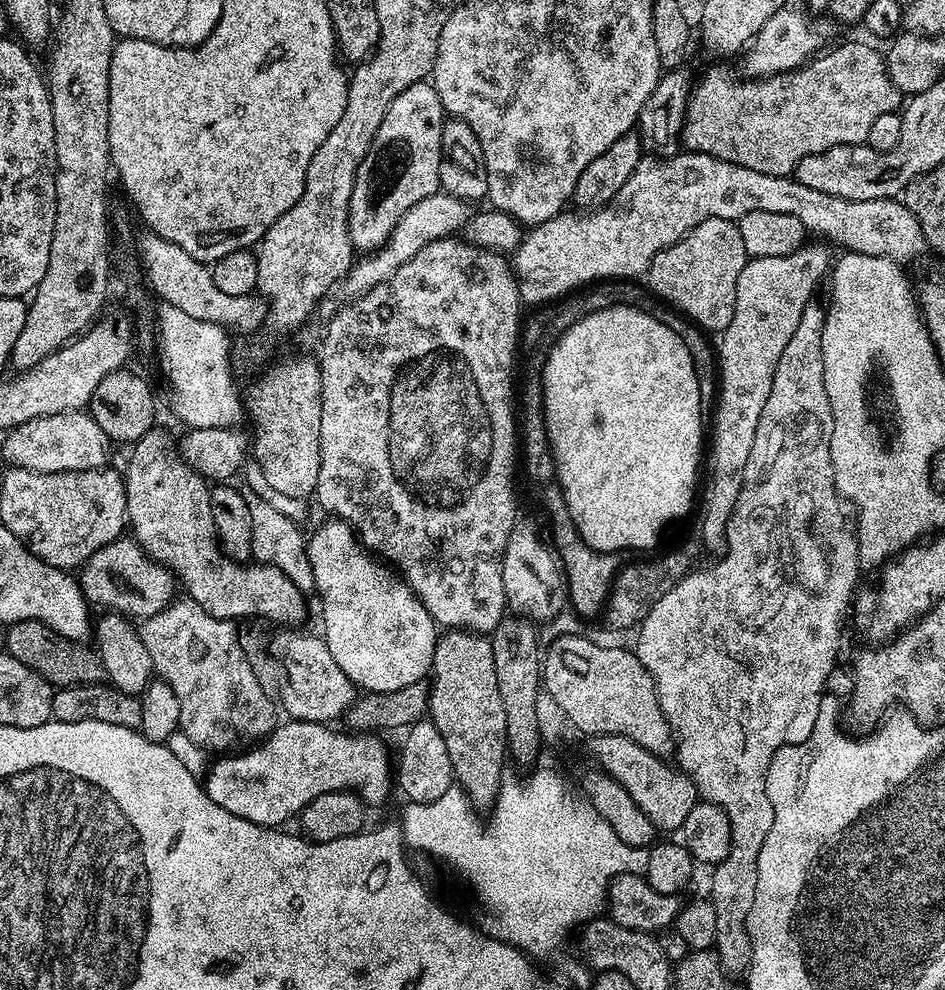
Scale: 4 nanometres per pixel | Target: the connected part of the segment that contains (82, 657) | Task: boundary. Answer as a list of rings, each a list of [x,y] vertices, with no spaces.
[[[20,620],[16,624],[7,625],[7,629],[6,642],[3,645],[7,655],[37,672],[53,689],[69,688],[75,684],[102,684],[107,681],[108,675],[95,647],[66,638],[58,634],[58,630],[50,630],[50,626],[37,620]]]

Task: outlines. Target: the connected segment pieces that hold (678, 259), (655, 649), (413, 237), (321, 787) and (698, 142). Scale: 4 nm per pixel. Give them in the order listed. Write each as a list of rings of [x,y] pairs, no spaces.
[[[711,216],[652,259],[646,273],[647,287],[661,301],[679,309],[693,324],[709,333],[722,334],[730,326],[730,318],[734,318],[738,274],[742,274],[749,259],[739,223]]]
[[[810,302],[806,306],[806,310],[802,310],[802,318],[798,322],[798,327],[794,329],[794,335],[790,337],[790,342],[786,342],[786,350],[782,350],[782,358],[778,358],[778,366],[774,370],[774,386],[770,386],[770,398],[766,398],[766,407],[762,409],[762,418],[758,418],[758,430],[754,434],[754,446],[751,447],[750,458],[746,462],[746,474],[744,475],[744,481],[742,482],[742,490],[738,494],[738,502],[734,502],[734,510],[730,514],[730,522],[728,523],[728,529],[726,530],[726,542],[728,543],[728,547],[724,549],[722,555],[717,559],[721,560],[718,561],[713,568],[706,569],[705,572],[699,572],[699,570],[689,572],[688,575],[680,579],[670,591],[666,594],[662,594],[662,598],[658,598],[658,602],[650,609],[650,611],[648,611],[646,618],[640,621],[638,631],[635,633],[637,636],[634,651],[642,662],[642,666],[646,666],[646,670],[654,678],[654,686],[656,687],[662,714],[672,728],[673,733],[675,733],[674,760],[678,765],[679,771],[683,772],[684,775],[691,780],[694,787],[696,787],[697,797],[699,797],[701,801],[718,805],[726,814],[726,818],[729,819],[730,830],[732,831],[730,834],[730,852],[726,854],[726,858],[722,858],[720,864],[715,865],[715,867],[711,869],[712,893],[710,893],[710,899],[714,906],[714,914],[718,914],[718,934],[716,935],[714,950],[720,958],[720,963],[732,974],[737,974],[736,972],[740,972],[740,974],[747,973],[748,965],[752,962],[752,939],[748,933],[748,915],[750,914],[750,906],[754,906],[754,893],[758,890],[758,854],[762,854],[762,842],[766,842],[766,834],[770,834],[770,822],[774,822],[774,806],[770,806],[770,798],[766,794],[766,774],[770,770],[770,762],[779,748],[785,748],[788,744],[801,744],[802,742],[806,742],[806,738],[810,738],[810,734],[814,730],[814,722],[818,718],[818,706],[822,699],[822,693],[825,691],[825,689],[823,690],[824,683],[827,682],[828,675],[836,668],[836,655],[840,652],[840,631],[844,628],[844,615],[847,614],[848,608],[850,612],[850,605],[853,603],[854,593],[858,588],[856,579],[860,576],[860,568],[862,569],[857,533],[850,527],[849,521],[848,524],[844,521],[842,513],[835,512],[838,493],[836,484],[832,480],[832,463],[830,462],[830,434],[834,430],[834,422],[832,421],[832,411],[830,410],[830,398],[826,398],[824,379],[822,378],[822,330],[824,329],[826,308],[823,303],[821,305],[816,303],[817,302]]]
[[[443,190],[424,198],[399,219],[398,225],[391,231],[390,238],[383,247],[371,253],[367,258],[357,259],[353,263],[342,281],[345,294],[348,295],[348,298],[355,298],[363,292],[368,292],[374,286],[378,286],[391,274],[394,274],[398,266],[409,261],[423,246],[432,241],[447,239],[456,232],[459,233],[473,214],[474,208],[469,201],[454,198],[453,195]]]
[[[289,719],[285,723],[281,728],[273,727],[267,739],[251,750],[224,754],[211,761],[202,783],[209,798],[222,810],[230,810],[230,814],[255,824],[280,826],[318,794],[347,790],[355,792],[368,806],[387,800],[392,765],[379,735],[339,732],[336,726],[314,721]]]
[[[852,40],[849,44],[840,44],[833,52],[825,54],[821,60],[813,59],[799,70],[782,72],[780,75],[766,76],[763,79],[741,79],[734,82],[734,76],[728,68],[708,68],[704,72],[704,78],[700,84],[697,83],[692,89],[692,97],[688,100],[688,113],[684,119],[684,130],[682,133],[682,144],[689,152],[701,152],[710,154],[722,162],[734,162],[738,166],[746,166],[746,170],[758,170],[758,174],[774,174],[775,176],[792,176],[795,173],[798,162],[802,158],[813,156],[819,152],[830,150],[839,144],[862,144],[867,141],[870,134],[870,126],[874,118],[882,118],[882,114],[890,114],[901,107],[900,99],[902,93],[894,86],[894,82],[888,73],[885,57],[871,43],[863,44],[860,40]]]

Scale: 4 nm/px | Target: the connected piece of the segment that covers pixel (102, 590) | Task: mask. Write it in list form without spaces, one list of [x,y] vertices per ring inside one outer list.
[[[121,538],[102,546],[82,565],[78,572],[80,589],[91,605],[100,603],[105,609],[141,620],[168,606],[175,595],[176,580],[163,564],[152,559],[135,539]]]

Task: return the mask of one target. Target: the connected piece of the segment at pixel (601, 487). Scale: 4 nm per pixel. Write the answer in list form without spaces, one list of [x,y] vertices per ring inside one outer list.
[[[619,304],[609,308],[597,308],[595,312],[587,312],[579,320],[575,320],[566,331],[556,337],[547,349],[548,361],[544,364],[544,377],[540,380],[540,388],[544,391],[542,399],[542,415],[544,430],[548,433],[550,460],[556,464],[555,481],[560,485],[565,496],[565,506],[570,518],[576,523],[578,534],[594,551],[623,553],[623,548],[652,548],[660,540],[660,531],[667,524],[675,522],[692,508],[692,499],[697,499],[696,471],[702,468],[702,448],[700,439],[705,439],[706,428],[700,425],[700,387],[694,370],[694,362],[686,342],[670,326],[663,324],[651,311],[630,304]]]

